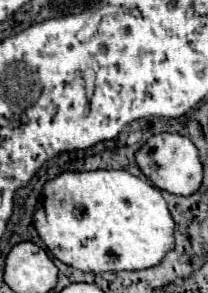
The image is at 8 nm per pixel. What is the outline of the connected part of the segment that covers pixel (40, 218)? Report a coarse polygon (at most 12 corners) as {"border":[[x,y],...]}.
{"border":[[128,171],[62,173],[34,227],[80,271],[156,267],[162,191]]}

